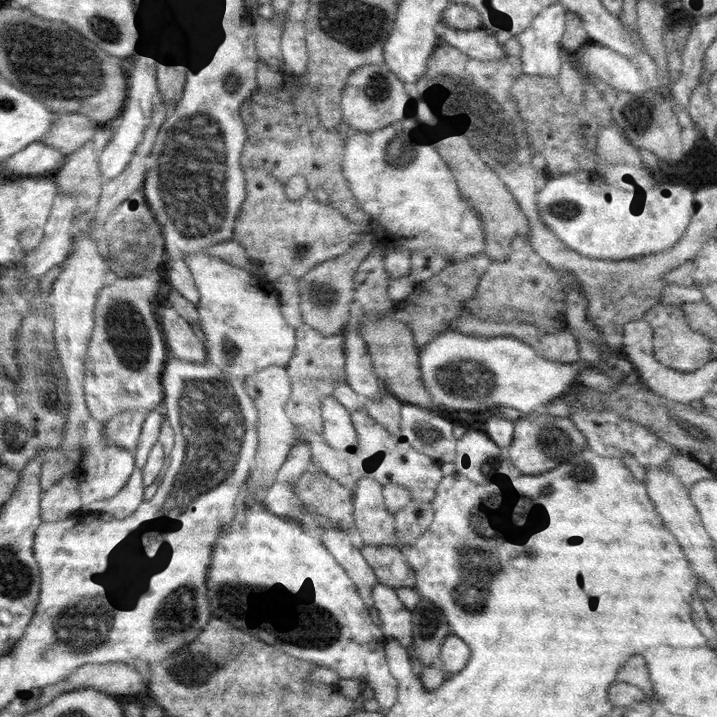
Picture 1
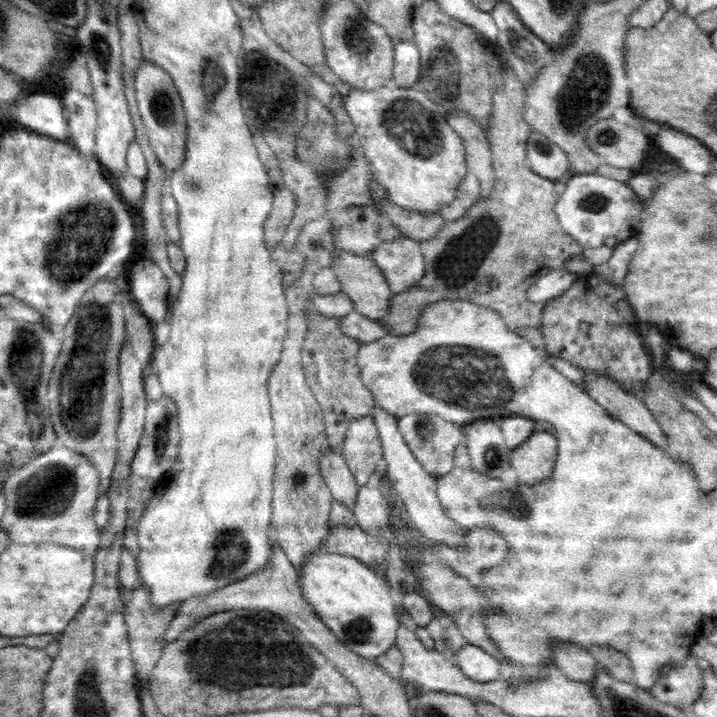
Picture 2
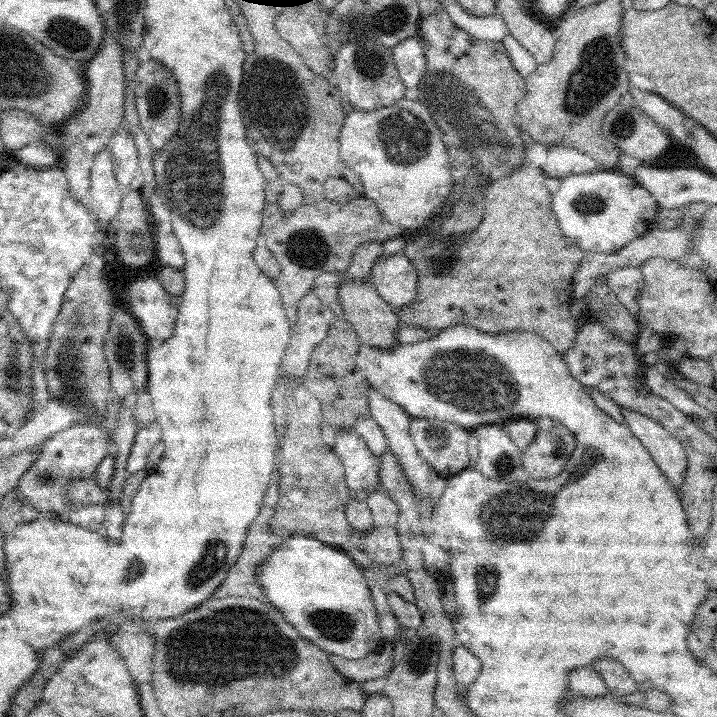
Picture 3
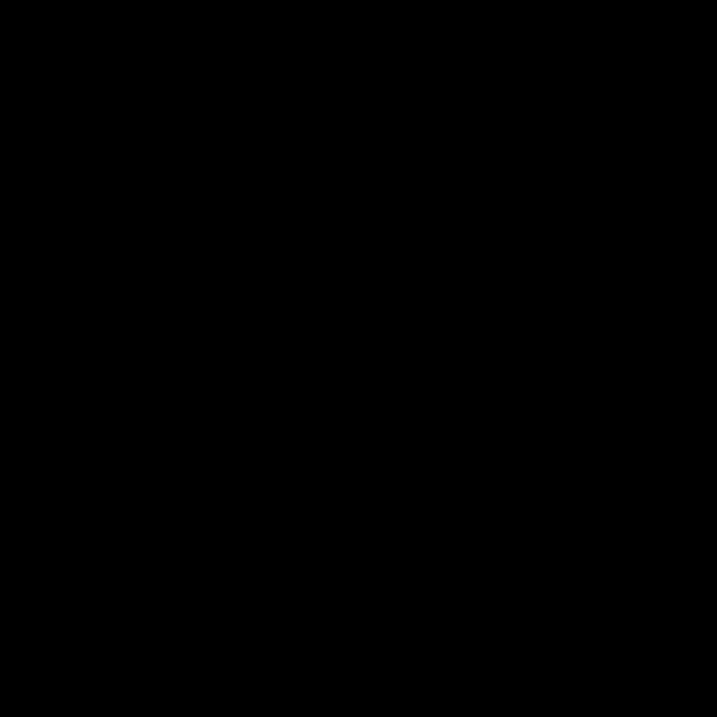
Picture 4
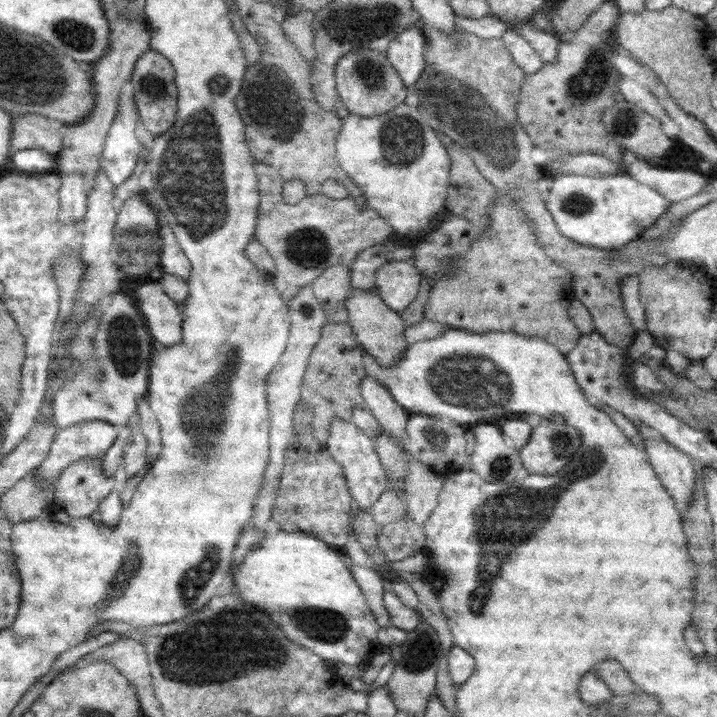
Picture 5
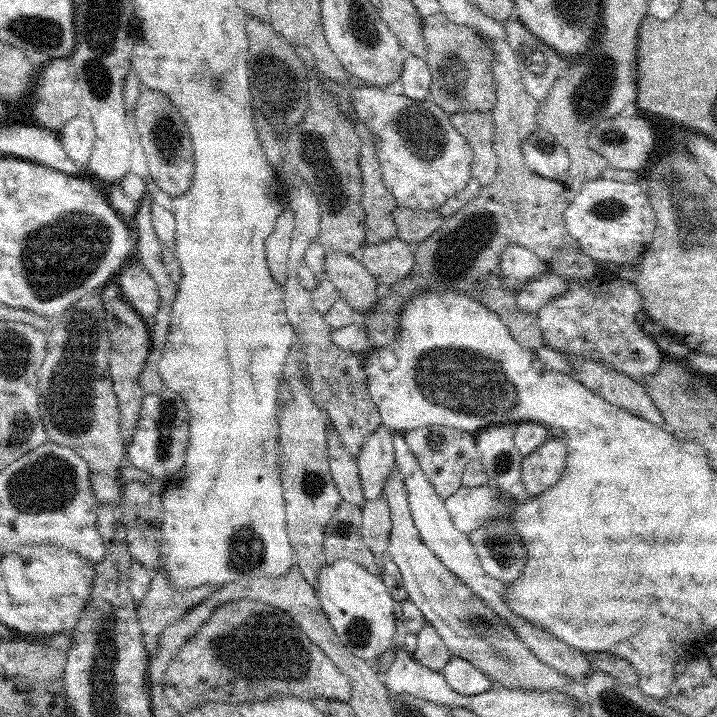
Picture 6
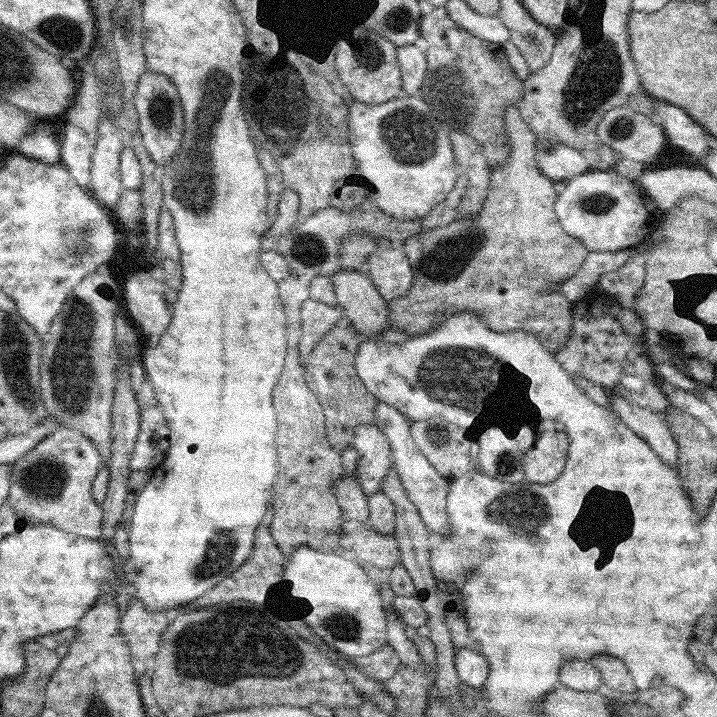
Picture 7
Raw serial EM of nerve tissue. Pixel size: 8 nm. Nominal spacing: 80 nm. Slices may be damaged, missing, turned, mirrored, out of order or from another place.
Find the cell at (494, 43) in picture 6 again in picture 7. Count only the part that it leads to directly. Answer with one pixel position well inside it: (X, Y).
(506, 264)

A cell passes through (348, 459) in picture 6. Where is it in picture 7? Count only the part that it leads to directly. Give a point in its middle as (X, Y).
(354, 504)

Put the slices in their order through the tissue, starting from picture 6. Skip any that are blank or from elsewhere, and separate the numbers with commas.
6, 2, 7, 3, 5, 1

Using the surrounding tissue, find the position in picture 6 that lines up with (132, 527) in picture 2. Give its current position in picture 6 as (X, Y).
(137, 521)

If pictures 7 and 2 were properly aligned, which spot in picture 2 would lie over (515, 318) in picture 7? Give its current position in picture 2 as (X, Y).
(516, 316)

